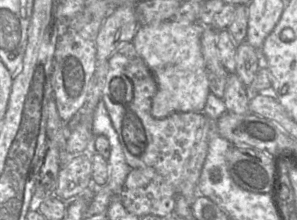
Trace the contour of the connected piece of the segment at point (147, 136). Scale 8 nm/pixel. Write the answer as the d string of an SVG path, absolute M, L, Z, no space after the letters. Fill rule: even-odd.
M133 42L119 47L108 59L108 64L101 100L118 134L127 164L133 169L153 168L176 191L195 145L197 131L205 123L206 115L203 112L178 112L166 118L154 118L152 102L158 86Z

